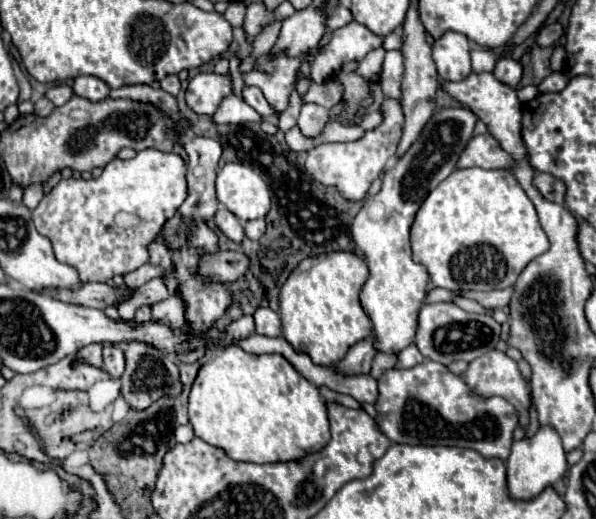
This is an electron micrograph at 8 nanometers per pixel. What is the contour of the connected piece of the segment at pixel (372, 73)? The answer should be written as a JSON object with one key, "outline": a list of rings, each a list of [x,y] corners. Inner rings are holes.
{"outline":[[[372,51],[368,53],[368,57],[364,57],[360,61],[360,67],[358,67],[358,73],[366,79],[378,79],[380,71],[382,71],[382,59],[384,59],[384,53],[386,51]]]}

